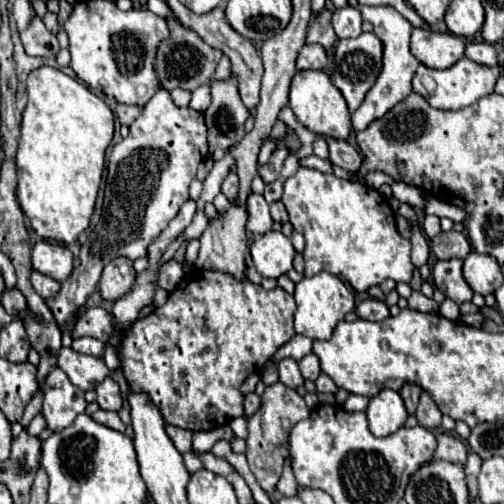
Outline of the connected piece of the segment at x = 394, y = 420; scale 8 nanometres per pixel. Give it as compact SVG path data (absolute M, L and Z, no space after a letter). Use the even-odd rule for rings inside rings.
M383 388L377 396L371 398L365 414L369 420L369 430L375 436L393 434L399 426L405 424L407 418L403 398L391 388Z

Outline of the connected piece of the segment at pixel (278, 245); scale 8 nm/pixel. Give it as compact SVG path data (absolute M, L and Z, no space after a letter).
M267 232L251 244L251 258L255 268L265 278L279 278L291 270L295 250L291 240L281 232Z

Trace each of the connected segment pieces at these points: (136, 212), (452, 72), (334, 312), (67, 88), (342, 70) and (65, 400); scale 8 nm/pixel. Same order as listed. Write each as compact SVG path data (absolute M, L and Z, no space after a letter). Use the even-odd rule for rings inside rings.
M159 90L159 94L141 108L139 118L129 128L129 136L113 146L107 166L109 174L101 224L97 224L95 234L89 234L87 242L81 246L79 266L75 266L71 276L61 284L61 292L47 300L59 326L71 320L73 312L85 304L107 262L117 256L129 260L147 256L149 244L159 238L189 200L189 184L197 176L197 166L207 160L207 156L209 142L203 114L189 106L175 106L169 92Z
M461 58L451 68L445 68L445 70L431 70L425 64L419 64L417 74L413 78L413 92L421 94L433 108L457 110L457 108L477 102L481 96L491 94L499 74L501 74L501 70L497 66L493 66L493 68L479 66L477 62L471 62L469 58Z
M321 272L317 276L303 278L299 284L295 284L295 302L295 332L313 340L327 340L331 338L337 322L341 322L345 314L355 308L355 294L337 276Z
M41 66L29 74L27 94L29 102L23 110L21 140L17 150L17 200L23 214L29 218L31 228L41 238L71 244L89 226L93 214L105 166L105 150L113 140L113 112L99 96L91 94L75 78L51 66Z
M363 32L357 38L347 38L337 42L335 64L333 64L333 84L341 90L351 112L355 112L361 106L365 94L377 80L379 70L381 70L381 42L379 38L375 38L375 34Z
M55 366L45 380L45 398L41 410L47 420L47 428L59 432L71 426L77 414L85 412L85 408L85 392L73 386L67 374L59 366Z

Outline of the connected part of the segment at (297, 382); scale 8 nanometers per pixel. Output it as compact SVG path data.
M285 358L285 360L279 362L279 382L285 384L287 388L293 388L293 390L299 388L299 386L303 386L305 380L303 380L303 376L301 376L295 360Z

